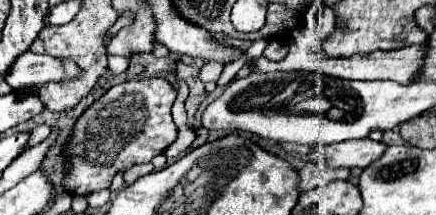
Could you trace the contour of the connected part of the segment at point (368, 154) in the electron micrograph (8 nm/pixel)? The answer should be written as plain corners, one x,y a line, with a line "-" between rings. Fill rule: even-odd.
351,139
343,143
333,143
327,147
319,147
313,153
313,161
319,165
331,165
331,167
369,167
373,161
377,161
385,153
387,145
383,141
371,141
365,139

